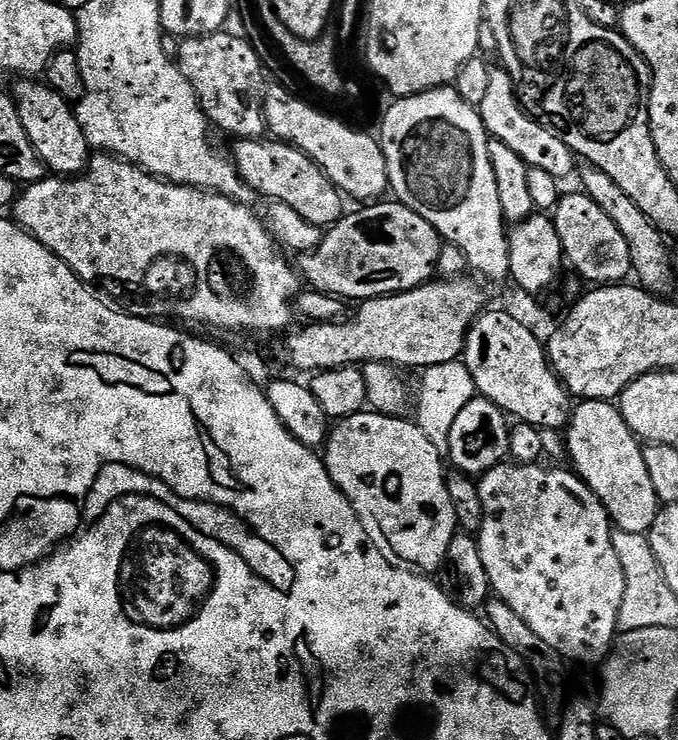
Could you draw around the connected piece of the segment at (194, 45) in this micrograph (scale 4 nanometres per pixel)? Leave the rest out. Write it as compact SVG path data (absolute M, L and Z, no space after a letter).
M228 30L211 32L209 36L190 36L179 41L180 60L178 67L180 73L190 82L194 94L198 98L200 108L213 125L216 124L224 132L229 132L232 138L241 140L254 140L263 137L266 132L264 122L264 105L261 93L256 92L256 75L260 72L260 56L252 49L248 40L240 36L231 36Z

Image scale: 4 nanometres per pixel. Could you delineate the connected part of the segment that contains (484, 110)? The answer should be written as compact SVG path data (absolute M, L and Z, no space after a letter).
M496 66L489 71L489 76L486 98L478 106L484 129L488 131L489 137L498 142L506 142L506 146L510 146L510 150L514 150L518 158L525 160L529 168L546 170L546 174L557 178L570 175L572 167L578 164L577 157L568 149L566 142L562 142L562 138L546 130L520 107L508 71L502 66Z

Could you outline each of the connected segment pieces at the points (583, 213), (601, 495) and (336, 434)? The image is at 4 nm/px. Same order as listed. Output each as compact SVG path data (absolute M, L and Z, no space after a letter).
M583 192L565 193L553 214L555 229L563 244L565 259L590 284L600 286L625 281L632 272L632 259L626 238L596 202Z
M585 400L575 405L566 429L567 459L584 485L602 502L615 527L632 534L652 531L662 502L654 494L654 482L646 470L644 448L632 433L615 403Z
M373 410L355 412L331 429L322 459L332 481L340 487L345 499L352 503L352 511L360 519L361 529L367 531L367 539L377 549L389 548L394 555L410 563L407 565L424 572L436 572L444 566L450 542L458 533L458 525L454 518L454 506L450 506L450 494L446 490L445 461L418 424L406 419Z

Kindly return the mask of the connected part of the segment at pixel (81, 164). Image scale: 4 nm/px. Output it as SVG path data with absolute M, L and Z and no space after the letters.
M20 78L15 82L16 109L22 118L22 126L45 169L60 178L79 176L88 167L90 149L82 134L82 126L78 126L73 105L65 100L62 94L49 88L47 83L37 82L32 78Z

